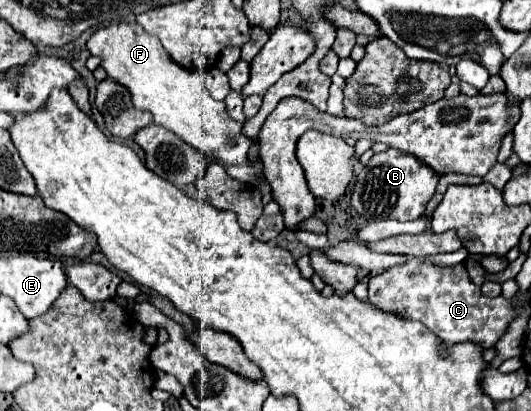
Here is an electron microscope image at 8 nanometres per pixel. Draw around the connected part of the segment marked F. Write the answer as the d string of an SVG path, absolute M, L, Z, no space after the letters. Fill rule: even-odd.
M121 22L97 30L87 48L101 58L107 76L129 88L137 110L149 110L155 124L171 130L183 142L195 146L207 160L217 160L223 166L253 164L249 152L253 140L243 134L243 124L227 114L225 102L213 100L205 86L205 70L193 72L169 58L159 38L147 34L137 22Z

